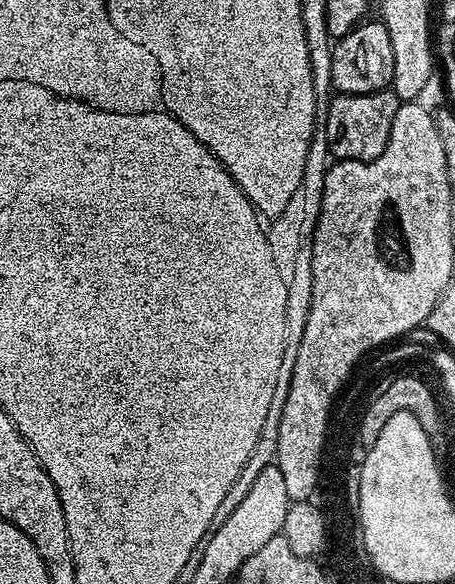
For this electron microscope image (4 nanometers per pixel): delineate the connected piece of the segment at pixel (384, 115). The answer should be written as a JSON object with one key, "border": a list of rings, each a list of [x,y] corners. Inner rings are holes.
{"border":[[[391,88],[368,94],[336,93],[326,103],[327,123],[324,126],[322,123],[321,126],[321,133],[327,137],[327,147],[331,150],[332,159],[358,162],[377,160],[377,156],[385,152],[385,144],[389,144],[389,132],[393,132],[393,116],[397,116],[400,104],[399,97]]]}

